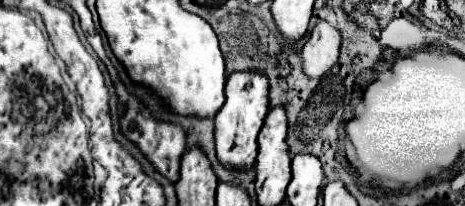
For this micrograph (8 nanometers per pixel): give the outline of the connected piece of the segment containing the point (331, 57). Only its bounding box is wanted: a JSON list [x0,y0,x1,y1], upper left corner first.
[302,23,340,79]

